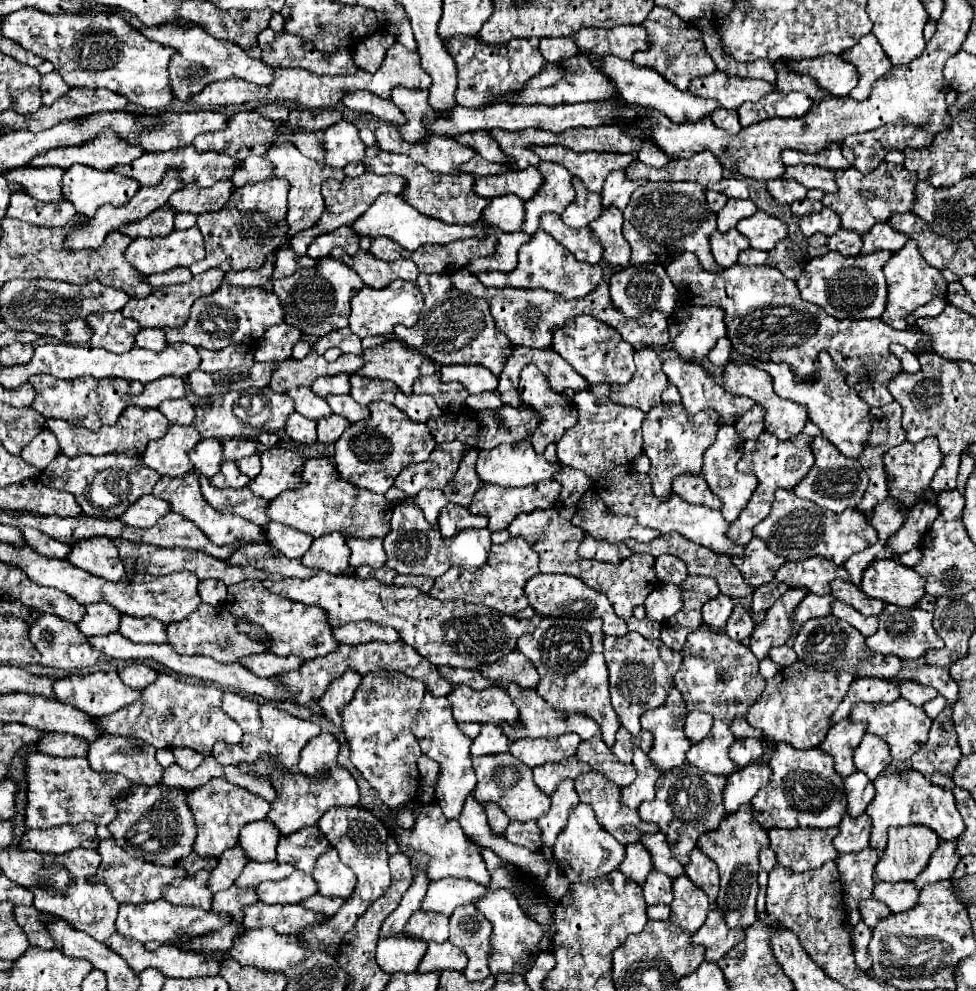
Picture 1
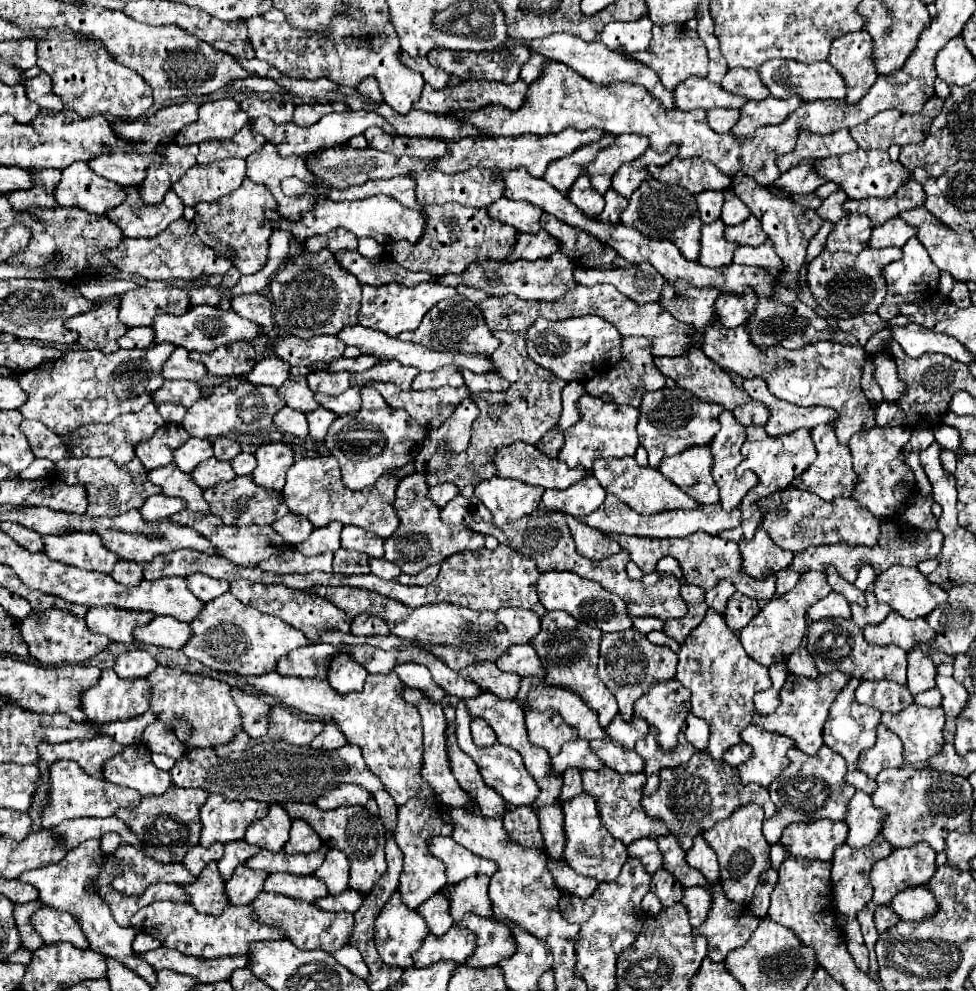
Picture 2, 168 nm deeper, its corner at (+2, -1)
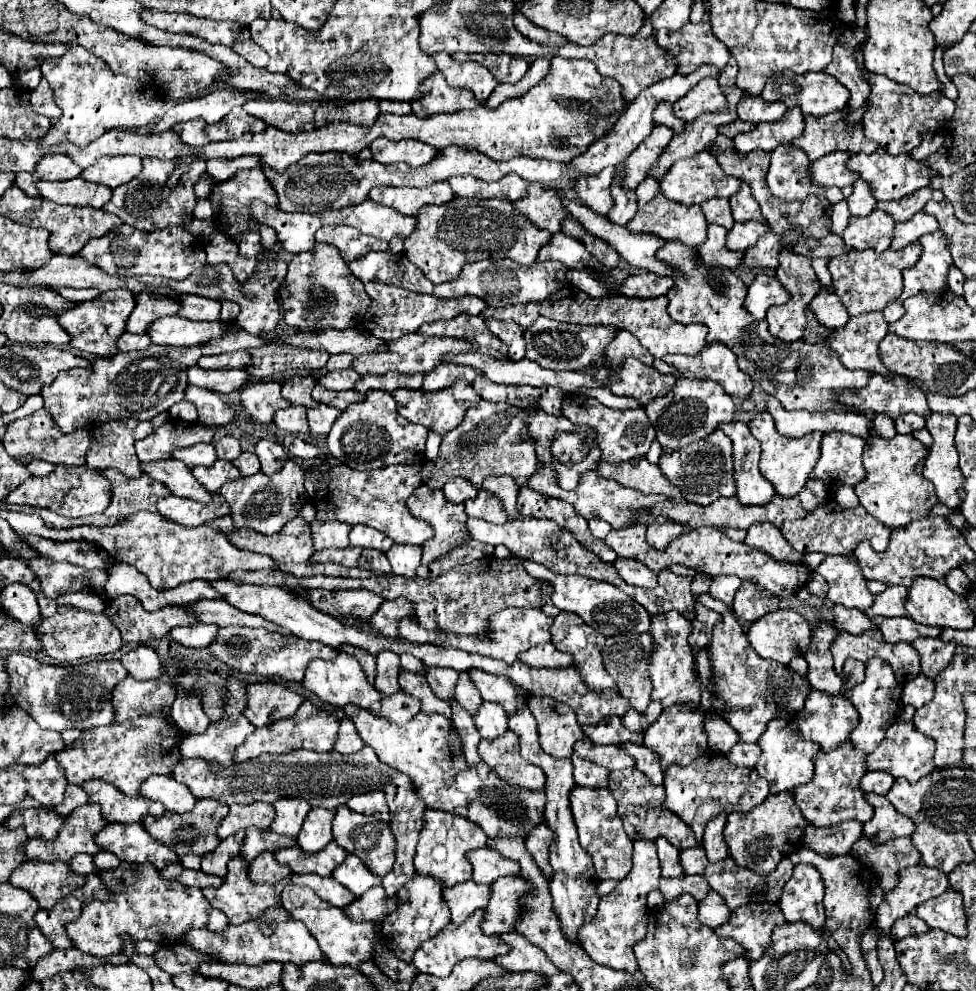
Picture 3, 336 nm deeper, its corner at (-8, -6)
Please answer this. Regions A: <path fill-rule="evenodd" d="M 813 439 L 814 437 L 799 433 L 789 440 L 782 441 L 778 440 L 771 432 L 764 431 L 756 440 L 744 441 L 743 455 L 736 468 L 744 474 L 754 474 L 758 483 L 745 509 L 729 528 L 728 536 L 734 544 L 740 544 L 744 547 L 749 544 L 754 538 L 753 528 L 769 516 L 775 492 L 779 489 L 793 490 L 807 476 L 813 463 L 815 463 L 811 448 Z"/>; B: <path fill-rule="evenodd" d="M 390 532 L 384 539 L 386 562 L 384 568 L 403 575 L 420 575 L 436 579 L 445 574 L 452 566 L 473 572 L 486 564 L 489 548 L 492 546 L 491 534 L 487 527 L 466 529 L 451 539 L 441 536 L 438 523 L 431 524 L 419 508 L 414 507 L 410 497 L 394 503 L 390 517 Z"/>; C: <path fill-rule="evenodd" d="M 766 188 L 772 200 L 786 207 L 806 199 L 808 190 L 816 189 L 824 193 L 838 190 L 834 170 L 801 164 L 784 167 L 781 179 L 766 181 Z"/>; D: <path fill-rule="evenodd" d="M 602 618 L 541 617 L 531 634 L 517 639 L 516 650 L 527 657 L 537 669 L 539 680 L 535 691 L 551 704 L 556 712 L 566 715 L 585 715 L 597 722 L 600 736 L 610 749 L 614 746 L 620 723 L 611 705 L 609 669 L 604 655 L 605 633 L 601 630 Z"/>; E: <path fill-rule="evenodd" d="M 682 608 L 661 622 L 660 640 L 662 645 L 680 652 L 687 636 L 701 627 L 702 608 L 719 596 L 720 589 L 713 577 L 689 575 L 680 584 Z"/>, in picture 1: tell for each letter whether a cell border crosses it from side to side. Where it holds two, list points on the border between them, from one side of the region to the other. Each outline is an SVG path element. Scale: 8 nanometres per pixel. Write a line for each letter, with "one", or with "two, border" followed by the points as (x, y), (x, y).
A: one
B: one
C: two, border (781, 179), (797, 181), (808, 189)
D: one
E: one

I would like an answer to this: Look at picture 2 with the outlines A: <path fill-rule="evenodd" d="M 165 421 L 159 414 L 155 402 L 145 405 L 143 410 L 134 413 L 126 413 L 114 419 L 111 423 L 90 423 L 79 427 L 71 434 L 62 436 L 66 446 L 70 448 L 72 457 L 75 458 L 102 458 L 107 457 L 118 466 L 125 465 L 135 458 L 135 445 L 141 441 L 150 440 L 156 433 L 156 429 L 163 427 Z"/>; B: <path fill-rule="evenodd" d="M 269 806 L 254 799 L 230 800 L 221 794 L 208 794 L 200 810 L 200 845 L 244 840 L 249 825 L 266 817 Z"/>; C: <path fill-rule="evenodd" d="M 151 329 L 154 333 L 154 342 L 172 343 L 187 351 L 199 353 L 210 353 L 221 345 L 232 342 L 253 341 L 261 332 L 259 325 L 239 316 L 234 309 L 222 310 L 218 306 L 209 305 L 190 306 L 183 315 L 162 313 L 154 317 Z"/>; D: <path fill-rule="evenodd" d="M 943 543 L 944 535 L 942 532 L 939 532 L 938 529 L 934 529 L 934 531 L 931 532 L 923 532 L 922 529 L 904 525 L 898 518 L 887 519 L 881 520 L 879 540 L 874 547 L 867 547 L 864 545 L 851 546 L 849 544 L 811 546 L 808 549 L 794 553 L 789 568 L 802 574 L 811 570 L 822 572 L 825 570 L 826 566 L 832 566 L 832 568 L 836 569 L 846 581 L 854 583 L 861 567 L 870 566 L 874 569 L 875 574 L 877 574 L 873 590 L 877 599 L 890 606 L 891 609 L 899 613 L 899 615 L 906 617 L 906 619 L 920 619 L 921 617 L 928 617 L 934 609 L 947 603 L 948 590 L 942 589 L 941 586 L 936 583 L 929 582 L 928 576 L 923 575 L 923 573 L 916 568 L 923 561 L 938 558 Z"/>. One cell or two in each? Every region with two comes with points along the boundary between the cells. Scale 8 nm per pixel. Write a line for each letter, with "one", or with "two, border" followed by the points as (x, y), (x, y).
A: one
B: one
C: one
D: two, border (915, 568), (893, 564), (877, 576)

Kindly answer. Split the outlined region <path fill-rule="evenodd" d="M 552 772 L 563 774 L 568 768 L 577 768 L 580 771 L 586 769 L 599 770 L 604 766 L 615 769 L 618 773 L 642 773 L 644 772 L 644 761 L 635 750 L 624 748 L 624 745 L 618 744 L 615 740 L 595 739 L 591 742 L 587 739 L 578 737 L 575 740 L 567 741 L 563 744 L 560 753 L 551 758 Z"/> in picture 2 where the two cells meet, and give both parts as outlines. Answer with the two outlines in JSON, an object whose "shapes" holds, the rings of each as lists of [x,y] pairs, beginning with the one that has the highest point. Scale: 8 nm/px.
{"shapes":[[[[578,737],[563,744],[560,753],[551,758],[552,772],[563,774],[568,768],[599,770],[604,767],[603,760],[596,756],[590,746],[590,741]]],[[[595,739],[590,742],[596,756],[603,760],[604,766],[615,769],[618,773],[642,773],[644,761],[635,750],[624,748],[615,740]]]]}

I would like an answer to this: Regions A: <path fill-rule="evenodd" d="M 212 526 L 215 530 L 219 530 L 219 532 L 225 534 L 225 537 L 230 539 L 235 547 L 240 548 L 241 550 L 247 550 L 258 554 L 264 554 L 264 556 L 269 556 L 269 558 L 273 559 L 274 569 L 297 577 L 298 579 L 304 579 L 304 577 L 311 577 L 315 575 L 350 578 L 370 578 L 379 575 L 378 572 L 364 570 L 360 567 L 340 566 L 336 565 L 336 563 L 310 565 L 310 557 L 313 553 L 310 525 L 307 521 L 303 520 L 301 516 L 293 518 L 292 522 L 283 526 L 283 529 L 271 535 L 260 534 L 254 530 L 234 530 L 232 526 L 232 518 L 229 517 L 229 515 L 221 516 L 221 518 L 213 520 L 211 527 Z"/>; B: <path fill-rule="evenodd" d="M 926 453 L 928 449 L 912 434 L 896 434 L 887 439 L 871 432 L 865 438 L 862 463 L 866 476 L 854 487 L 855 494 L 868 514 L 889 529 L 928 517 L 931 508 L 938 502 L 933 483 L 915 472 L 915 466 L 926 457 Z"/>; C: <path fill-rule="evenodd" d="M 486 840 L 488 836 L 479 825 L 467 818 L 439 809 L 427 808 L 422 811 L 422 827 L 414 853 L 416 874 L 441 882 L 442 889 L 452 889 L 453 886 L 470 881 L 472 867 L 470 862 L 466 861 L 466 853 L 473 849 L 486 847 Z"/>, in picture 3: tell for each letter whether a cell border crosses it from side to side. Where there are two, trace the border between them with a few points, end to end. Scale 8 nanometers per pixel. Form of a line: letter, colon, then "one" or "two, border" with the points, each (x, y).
A: one
B: one
C: one

